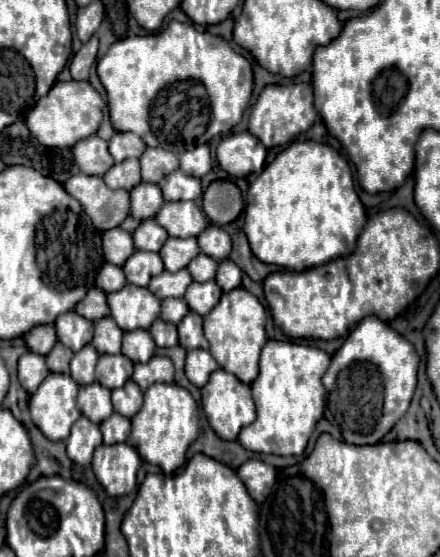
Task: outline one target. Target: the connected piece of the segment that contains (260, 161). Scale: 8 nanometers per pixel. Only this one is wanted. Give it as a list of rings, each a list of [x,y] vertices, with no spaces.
[[[229,134],[217,146],[217,162],[229,176],[249,176],[265,166],[267,149],[253,134]]]

